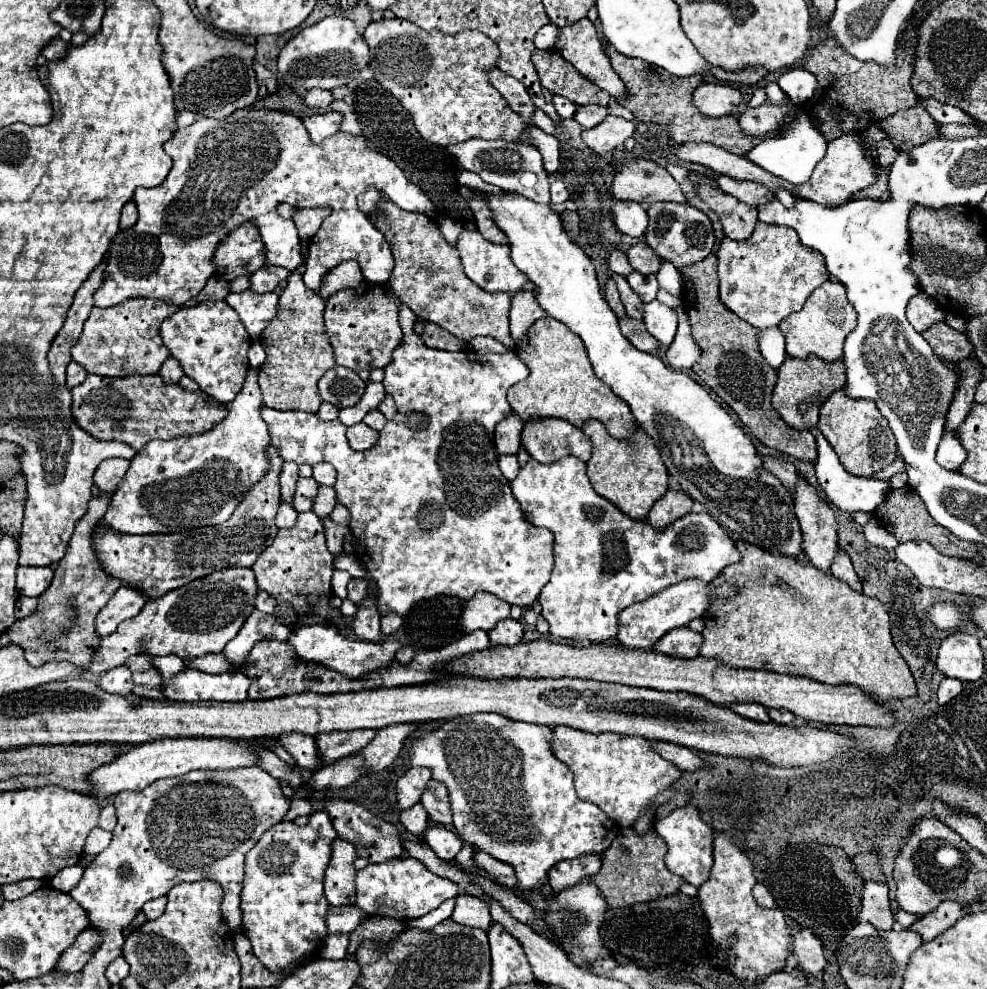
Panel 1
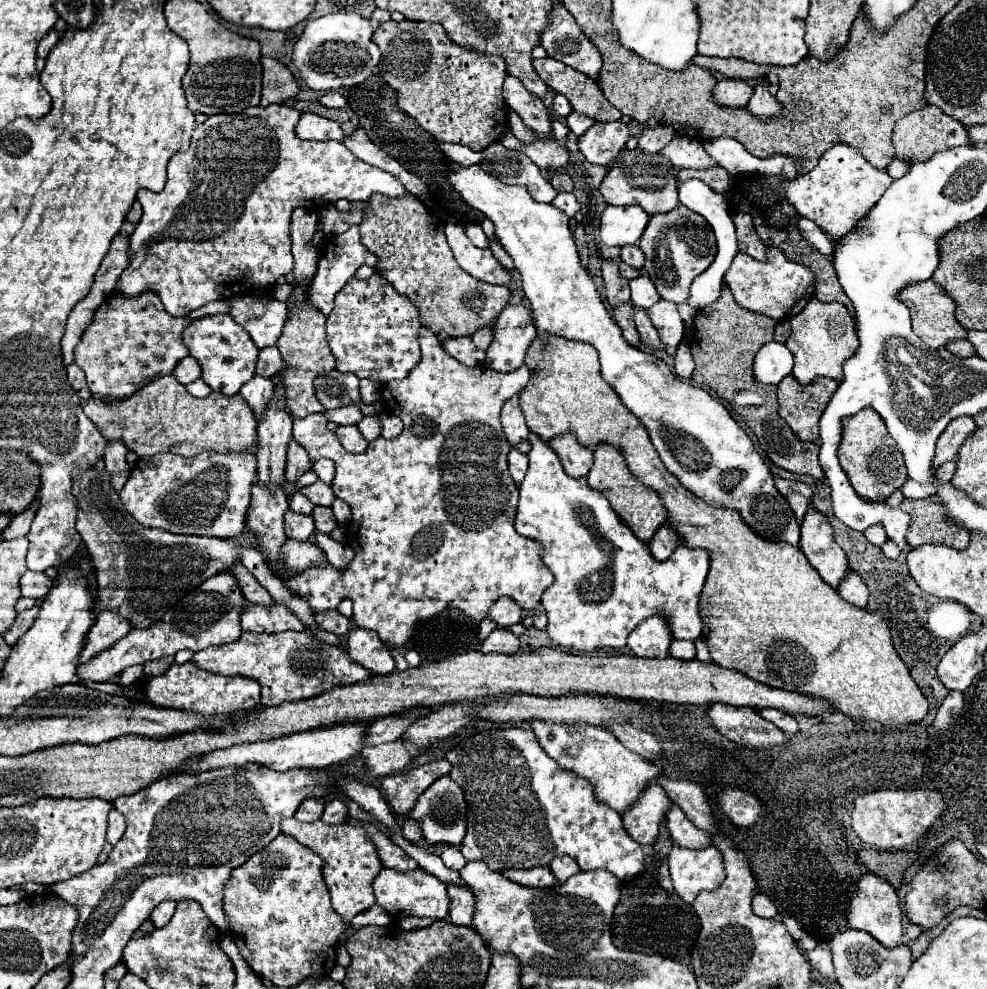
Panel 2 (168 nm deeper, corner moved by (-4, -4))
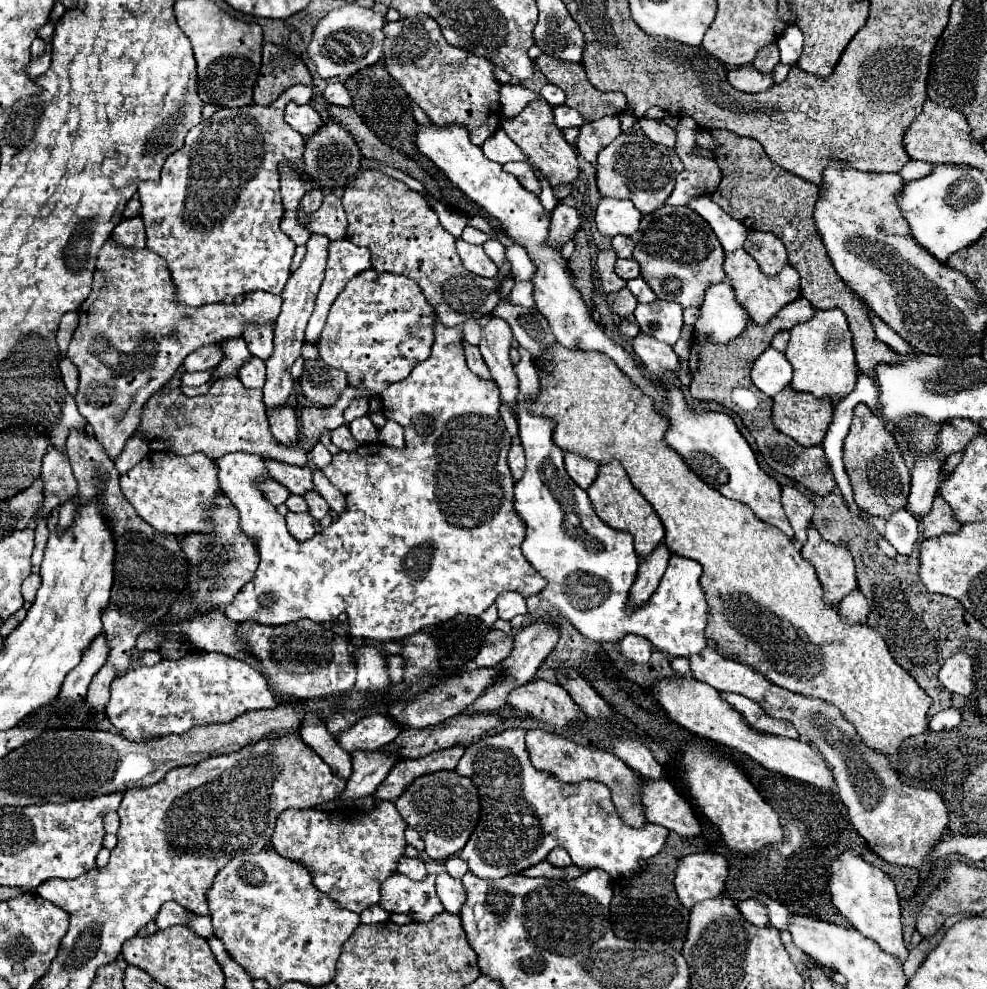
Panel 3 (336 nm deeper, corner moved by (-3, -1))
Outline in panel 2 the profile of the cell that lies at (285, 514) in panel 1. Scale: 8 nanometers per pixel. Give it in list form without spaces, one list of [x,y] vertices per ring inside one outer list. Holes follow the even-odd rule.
[[[288,509],[284,513],[284,531],[290,539],[308,539],[314,533],[314,519],[310,515],[300,515]]]

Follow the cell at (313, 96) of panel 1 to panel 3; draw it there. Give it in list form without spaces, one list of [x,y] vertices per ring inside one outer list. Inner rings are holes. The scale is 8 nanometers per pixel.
[[[329,84],[323,92],[323,96],[327,98],[329,104],[335,106],[351,106],[351,96],[347,92],[347,88],[343,84]]]

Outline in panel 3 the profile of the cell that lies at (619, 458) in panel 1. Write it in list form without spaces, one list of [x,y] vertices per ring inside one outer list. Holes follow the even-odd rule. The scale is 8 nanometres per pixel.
[[[615,460],[611,464],[599,466],[599,476],[593,484],[593,488],[587,490],[589,500],[593,504],[595,514],[611,528],[615,530],[623,530],[629,532],[635,540],[635,552],[639,558],[647,558],[661,542],[663,542],[663,524],[657,516],[657,512],[653,510],[653,506],[641,496],[641,492],[637,492],[633,488],[633,484],[629,482],[627,472],[623,470],[623,466]]]

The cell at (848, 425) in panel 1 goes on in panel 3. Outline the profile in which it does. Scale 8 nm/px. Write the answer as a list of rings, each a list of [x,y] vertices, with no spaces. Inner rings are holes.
[[[865,404],[855,408],[851,430],[843,444],[843,464],[853,486],[855,502],[863,512],[887,520],[895,510],[905,508],[909,496],[909,470],[893,434],[885,428],[885,422]]]

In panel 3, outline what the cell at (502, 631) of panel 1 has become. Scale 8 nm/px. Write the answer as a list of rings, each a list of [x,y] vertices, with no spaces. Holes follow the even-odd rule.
[[[491,630],[485,644],[481,646],[475,662],[481,668],[491,668],[501,664],[513,650],[513,638],[501,630]]]

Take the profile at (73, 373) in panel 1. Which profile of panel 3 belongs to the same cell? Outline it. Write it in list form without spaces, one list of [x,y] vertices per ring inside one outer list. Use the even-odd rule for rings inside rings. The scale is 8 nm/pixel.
[[[61,358],[59,360],[59,372],[61,372],[61,378],[63,378],[63,384],[65,388],[71,392],[71,396],[77,392],[77,384],[79,384],[79,374],[77,374],[77,368],[75,364],[69,360],[69,358]]]

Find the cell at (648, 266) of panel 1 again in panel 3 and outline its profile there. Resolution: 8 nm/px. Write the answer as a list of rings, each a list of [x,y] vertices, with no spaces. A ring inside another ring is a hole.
[[[615,236],[611,240],[611,246],[613,246],[613,250],[617,252],[619,258],[631,258],[631,252],[635,248],[633,240],[631,238],[625,238],[625,236]]]

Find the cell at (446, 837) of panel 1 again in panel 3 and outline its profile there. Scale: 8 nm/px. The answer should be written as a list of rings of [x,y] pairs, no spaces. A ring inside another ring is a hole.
[[[451,856],[451,858],[445,862],[445,868],[447,868],[447,872],[449,872],[453,878],[463,878],[463,874],[469,870],[467,864],[465,864],[459,856]]]

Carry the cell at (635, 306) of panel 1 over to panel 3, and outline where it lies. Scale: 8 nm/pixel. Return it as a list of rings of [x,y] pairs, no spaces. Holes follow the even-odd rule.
[[[639,334],[633,342],[633,350],[639,356],[643,368],[657,380],[663,380],[669,372],[677,372],[679,368],[679,358],[673,348],[655,340],[653,336]]]

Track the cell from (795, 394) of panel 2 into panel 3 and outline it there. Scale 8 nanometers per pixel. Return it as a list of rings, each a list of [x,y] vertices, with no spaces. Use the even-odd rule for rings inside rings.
[[[791,386],[781,390],[773,398],[773,426],[791,436],[801,446],[819,446],[825,438],[825,428],[829,428],[829,420],[833,420],[833,402],[829,398],[815,398],[811,394],[795,392]]]

